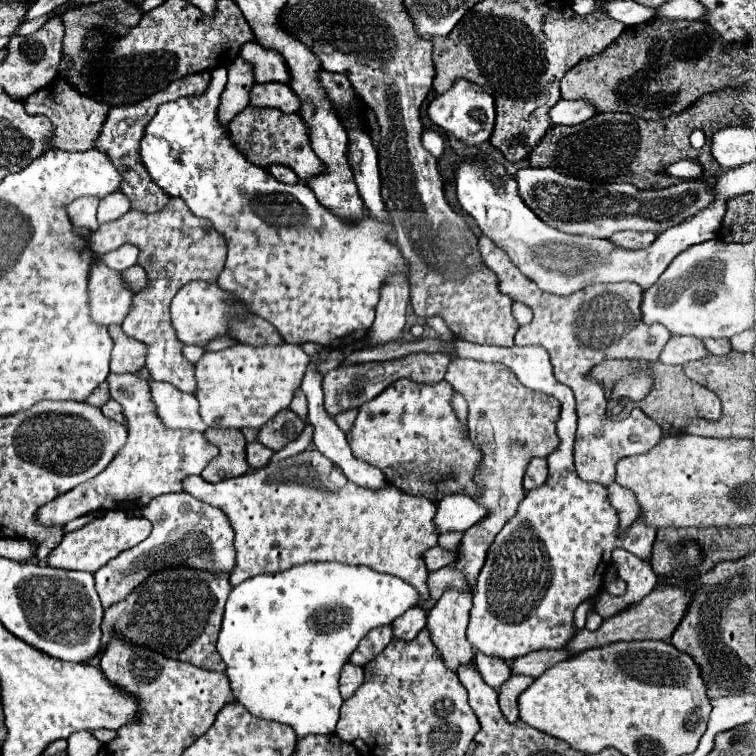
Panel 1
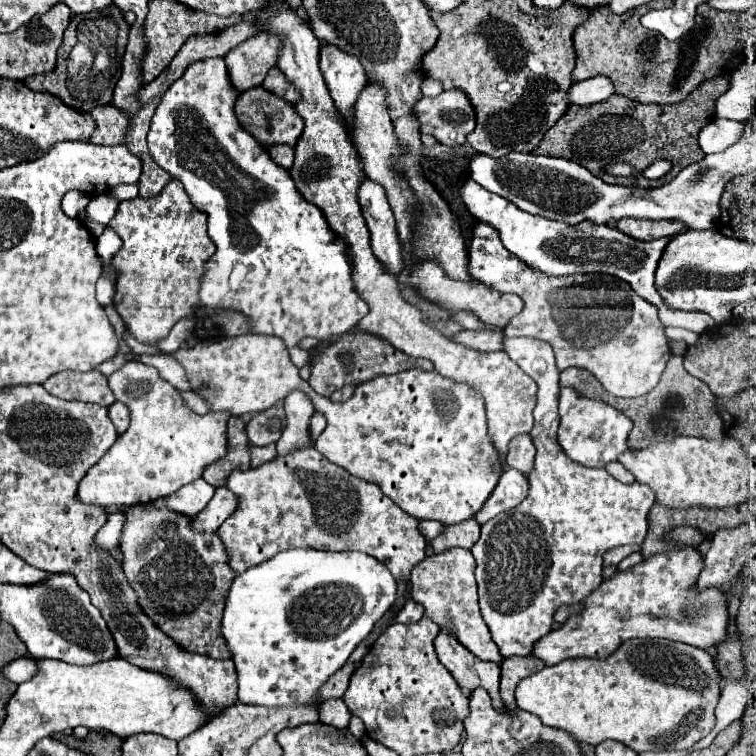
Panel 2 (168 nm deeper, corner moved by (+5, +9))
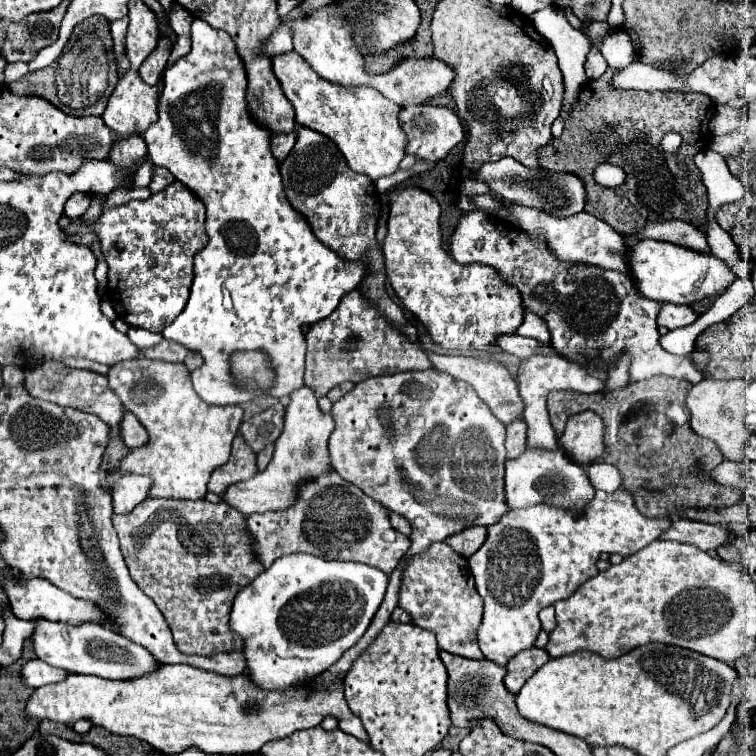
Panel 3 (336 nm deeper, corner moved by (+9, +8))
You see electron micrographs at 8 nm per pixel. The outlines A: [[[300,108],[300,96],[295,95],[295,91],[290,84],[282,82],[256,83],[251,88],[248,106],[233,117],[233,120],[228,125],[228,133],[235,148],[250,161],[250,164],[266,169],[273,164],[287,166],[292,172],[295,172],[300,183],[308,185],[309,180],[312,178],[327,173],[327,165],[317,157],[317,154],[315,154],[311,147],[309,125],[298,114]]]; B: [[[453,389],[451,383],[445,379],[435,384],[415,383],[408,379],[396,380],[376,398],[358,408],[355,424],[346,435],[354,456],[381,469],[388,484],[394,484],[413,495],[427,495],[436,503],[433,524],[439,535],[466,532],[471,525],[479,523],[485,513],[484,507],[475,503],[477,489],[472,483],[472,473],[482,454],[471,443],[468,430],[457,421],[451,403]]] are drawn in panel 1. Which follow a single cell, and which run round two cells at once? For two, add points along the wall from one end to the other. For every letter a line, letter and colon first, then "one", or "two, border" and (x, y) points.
A: two, border (248, 105), (253, 107), (275, 107), (286, 113), (297, 113)
B: two, border (473, 499), (466, 493), (455, 492), (447, 493), (436, 503)

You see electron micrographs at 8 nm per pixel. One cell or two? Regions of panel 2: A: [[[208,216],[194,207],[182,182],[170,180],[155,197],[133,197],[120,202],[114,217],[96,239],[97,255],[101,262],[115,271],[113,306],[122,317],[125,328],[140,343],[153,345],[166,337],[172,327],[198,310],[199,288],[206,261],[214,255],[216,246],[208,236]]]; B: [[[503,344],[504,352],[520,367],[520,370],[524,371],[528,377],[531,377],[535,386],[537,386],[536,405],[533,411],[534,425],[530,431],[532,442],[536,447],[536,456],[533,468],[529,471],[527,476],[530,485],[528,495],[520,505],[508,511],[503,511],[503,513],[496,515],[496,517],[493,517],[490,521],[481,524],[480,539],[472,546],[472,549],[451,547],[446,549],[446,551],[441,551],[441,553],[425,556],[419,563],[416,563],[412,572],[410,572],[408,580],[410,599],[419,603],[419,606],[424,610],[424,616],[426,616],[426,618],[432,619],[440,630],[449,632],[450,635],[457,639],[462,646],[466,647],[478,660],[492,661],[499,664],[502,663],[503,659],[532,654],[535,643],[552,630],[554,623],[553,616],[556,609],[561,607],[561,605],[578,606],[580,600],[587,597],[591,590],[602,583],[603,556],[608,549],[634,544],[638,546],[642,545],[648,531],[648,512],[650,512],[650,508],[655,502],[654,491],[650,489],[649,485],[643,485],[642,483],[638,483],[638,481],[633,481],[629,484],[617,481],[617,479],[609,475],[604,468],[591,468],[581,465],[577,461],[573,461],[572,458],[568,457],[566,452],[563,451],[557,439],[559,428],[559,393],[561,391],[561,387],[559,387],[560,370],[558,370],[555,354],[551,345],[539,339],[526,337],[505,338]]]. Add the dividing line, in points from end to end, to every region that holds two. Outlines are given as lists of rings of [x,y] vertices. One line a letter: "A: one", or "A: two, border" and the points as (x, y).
A: two, border (106, 227), (110, 227), (121, 241), (121, 246), (113, 254), (109, 262), (110, 264)
B: two, border (469, 550), (475, 561), (474, 577), (478, 608), (491, 640), (503, 658)

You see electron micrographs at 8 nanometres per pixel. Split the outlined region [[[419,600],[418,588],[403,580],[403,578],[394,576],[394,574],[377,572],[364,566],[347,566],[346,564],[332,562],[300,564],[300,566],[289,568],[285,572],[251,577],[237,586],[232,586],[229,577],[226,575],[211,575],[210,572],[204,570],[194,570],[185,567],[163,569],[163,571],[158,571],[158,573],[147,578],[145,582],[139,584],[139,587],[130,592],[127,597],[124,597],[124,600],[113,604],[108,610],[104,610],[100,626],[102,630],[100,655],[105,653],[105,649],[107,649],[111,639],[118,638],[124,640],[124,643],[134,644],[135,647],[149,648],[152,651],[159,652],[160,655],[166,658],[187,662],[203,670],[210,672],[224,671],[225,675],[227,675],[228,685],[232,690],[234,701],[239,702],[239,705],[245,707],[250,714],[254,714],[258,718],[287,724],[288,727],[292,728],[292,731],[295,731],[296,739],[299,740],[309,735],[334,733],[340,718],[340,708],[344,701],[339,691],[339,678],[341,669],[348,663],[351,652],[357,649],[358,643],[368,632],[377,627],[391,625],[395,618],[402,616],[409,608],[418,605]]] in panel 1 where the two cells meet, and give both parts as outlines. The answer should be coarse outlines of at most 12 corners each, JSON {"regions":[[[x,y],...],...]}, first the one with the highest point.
{"regions":[[[300,564],[232,586],[234,701],[333,734],[341,669],[418,588]],[[158,571],[104,610],[111,639],[210,672],[232,585]]]}

